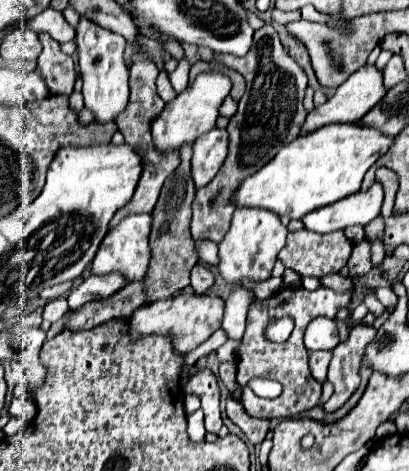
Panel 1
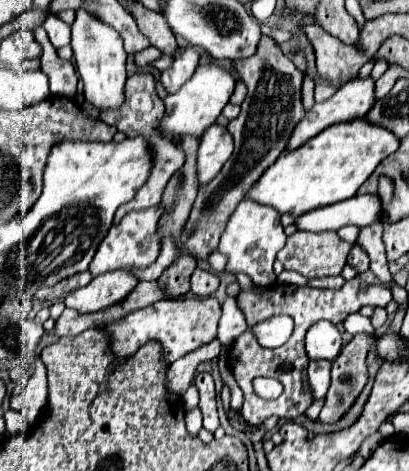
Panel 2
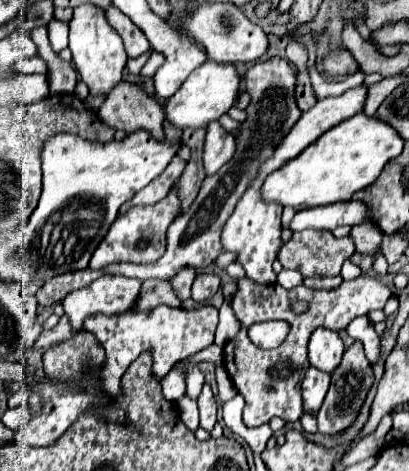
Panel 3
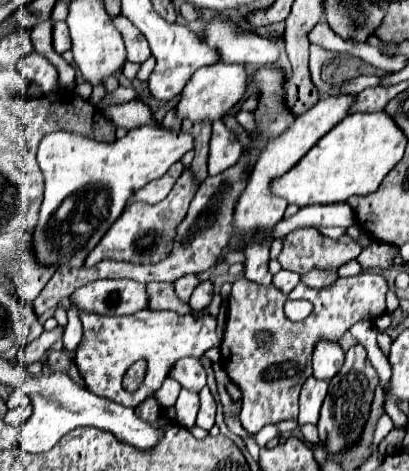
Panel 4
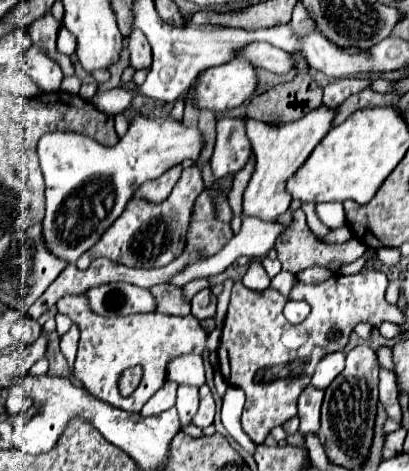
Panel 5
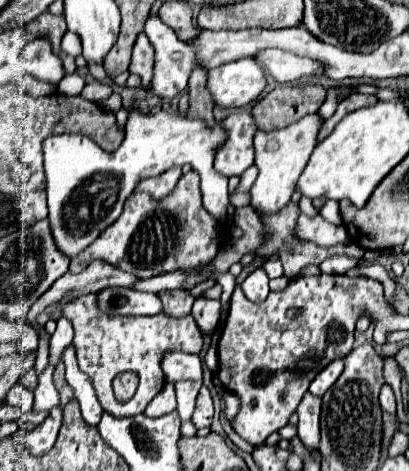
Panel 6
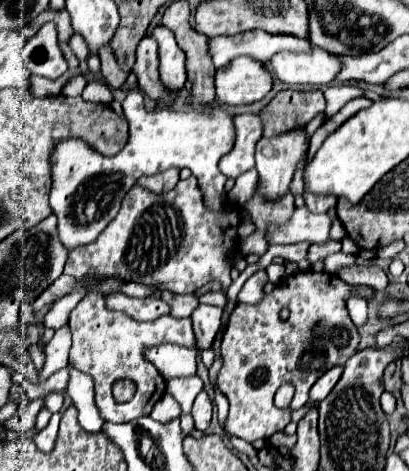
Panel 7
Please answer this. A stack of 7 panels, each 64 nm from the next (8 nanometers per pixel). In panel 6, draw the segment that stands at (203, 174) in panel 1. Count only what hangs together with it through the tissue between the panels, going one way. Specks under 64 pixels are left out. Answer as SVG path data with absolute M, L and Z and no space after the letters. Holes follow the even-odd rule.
M232 112L224 122L222 122L226 128L228 128L228 144L224 148L220 148L220 152L216 154L216 170L224 176L240 176L246 168L250 168L254 164L254 146L252 146L252 140L254 140L254 134L258 130L254 118L250 112Z

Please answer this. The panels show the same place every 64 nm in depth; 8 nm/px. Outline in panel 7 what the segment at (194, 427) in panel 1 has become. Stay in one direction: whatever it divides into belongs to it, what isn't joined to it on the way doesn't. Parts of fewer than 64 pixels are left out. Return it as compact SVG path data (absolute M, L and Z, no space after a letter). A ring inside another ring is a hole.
M184 376L184 378L174 378L168 380L166 392L174 396L174 400L182 406L182 414L190 414L194 398L202 390L202 380L196 376Z

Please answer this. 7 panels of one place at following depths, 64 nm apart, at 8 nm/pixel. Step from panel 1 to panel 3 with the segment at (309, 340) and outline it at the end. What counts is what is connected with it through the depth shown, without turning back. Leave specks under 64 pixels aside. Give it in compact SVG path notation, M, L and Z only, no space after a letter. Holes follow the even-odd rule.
M326 328L314 330L308 344L308 356L314 368L332 374L342 360L342 352L344 352L344 344L336 332Z

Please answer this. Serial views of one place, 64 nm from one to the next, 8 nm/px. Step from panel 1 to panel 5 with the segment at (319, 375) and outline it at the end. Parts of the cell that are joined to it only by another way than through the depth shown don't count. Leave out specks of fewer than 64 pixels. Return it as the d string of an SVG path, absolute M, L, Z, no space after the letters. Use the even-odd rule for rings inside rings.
M308 386L298 400L298 418L300 418L300 428L298 432L302 436L308 434L318 434L320 428L320 406L322 406L324 392Z

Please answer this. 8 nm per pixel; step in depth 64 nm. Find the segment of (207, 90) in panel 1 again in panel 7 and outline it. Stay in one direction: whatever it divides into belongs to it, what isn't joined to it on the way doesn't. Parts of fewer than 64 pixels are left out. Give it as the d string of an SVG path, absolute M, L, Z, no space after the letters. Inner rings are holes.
M240 56L216 72L216 98L226 106L260 102L274 84L272 72L248 56Z

